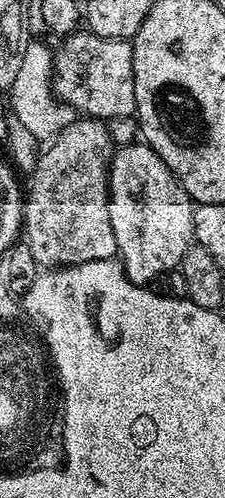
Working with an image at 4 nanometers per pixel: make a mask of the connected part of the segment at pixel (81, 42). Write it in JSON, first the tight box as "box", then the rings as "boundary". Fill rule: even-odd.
{"box":[54,29,136,121],"boundary":[[[79,29],[73,35],[67,35],[61,40],[62,51],[55,50],[54,96],[62,103],[73,107],[75,112],[91,119],[111,121],[118,118],[128,118],[136,112],[136,85],[132,73],[132,46],[124,39],[105,39],[96,37],[88,29]]]}

